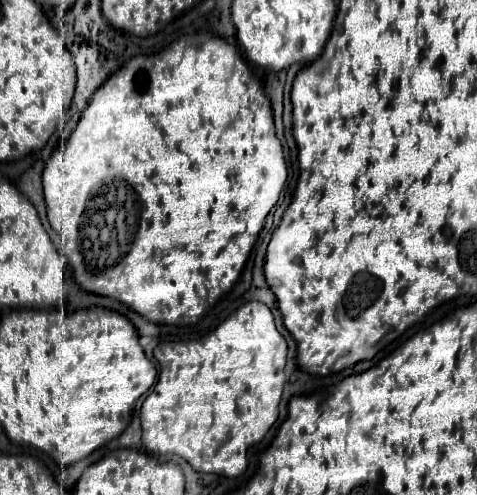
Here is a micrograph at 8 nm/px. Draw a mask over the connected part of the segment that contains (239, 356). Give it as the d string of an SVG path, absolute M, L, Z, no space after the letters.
M260 301L242 305L216 331L202 339L188 343L160 343L154 349L158 381L140 411L144 449L154 455L178 455L198 473L238 477L248 467L248 451L264 439L280 415L278 405L286 383L286 351L286 341L278 333L270 309Z

